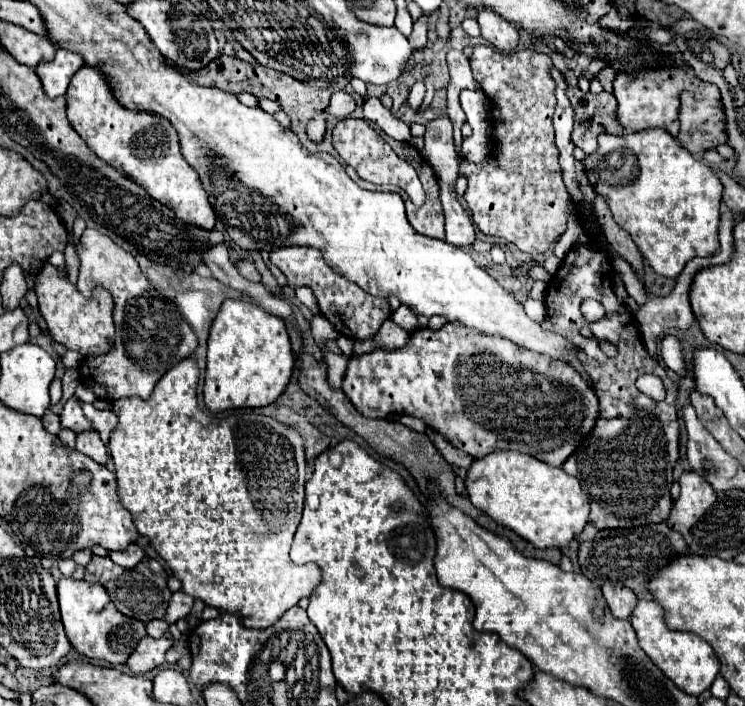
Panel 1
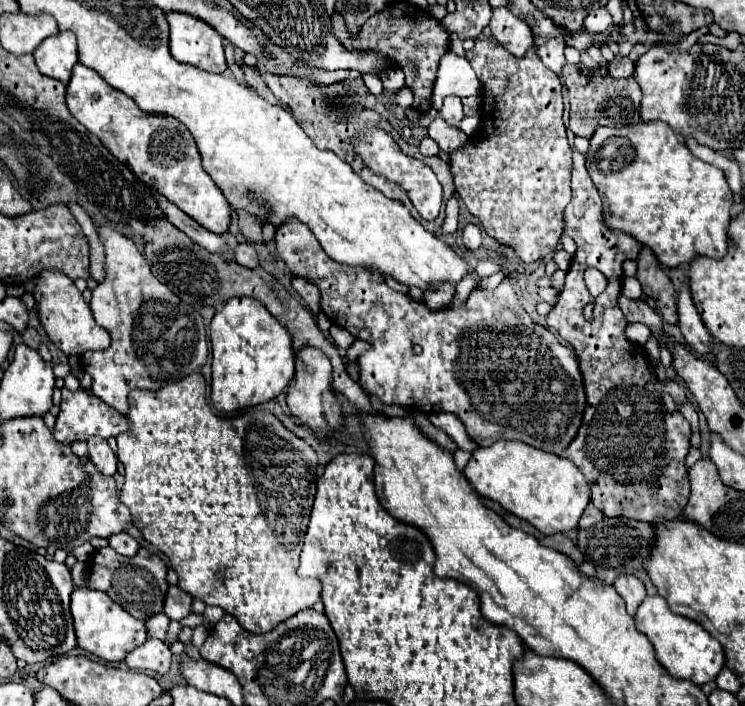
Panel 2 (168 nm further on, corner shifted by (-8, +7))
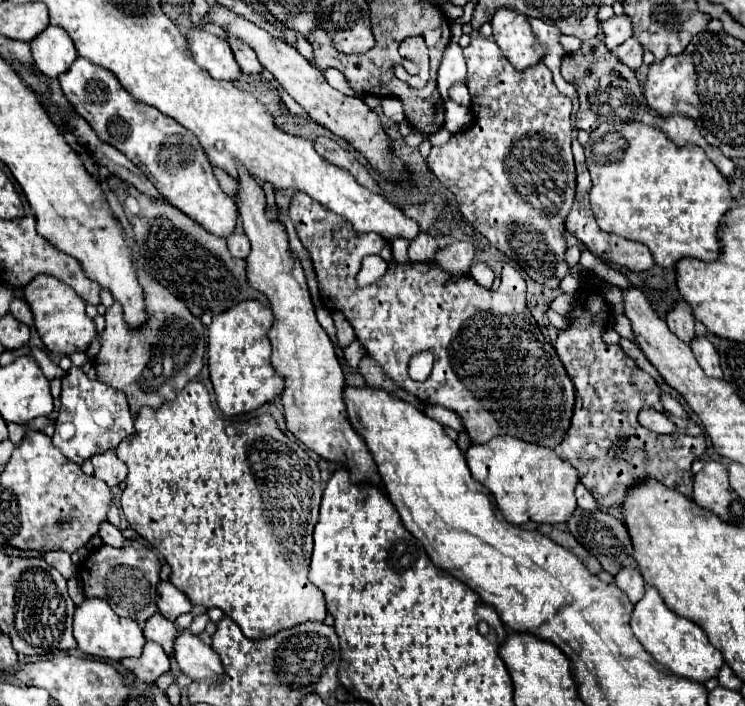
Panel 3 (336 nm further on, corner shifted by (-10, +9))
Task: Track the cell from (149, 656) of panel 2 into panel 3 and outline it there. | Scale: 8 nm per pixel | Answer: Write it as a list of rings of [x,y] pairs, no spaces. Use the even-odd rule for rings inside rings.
[[[146,642],[144,654],[140,658],[124,658],[122,666],[130,670],[140,682],[156,682],[158,676],[170,670],[170,660],[158,644]]]

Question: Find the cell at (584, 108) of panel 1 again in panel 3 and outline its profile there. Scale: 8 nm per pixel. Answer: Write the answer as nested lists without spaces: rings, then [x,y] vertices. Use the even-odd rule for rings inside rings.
[[[598,38],[584,40],[576,52],[568,52],[562,58],[562,76],[578,90],[580,110],[576,112],[576,128],[580,130],[592,132],[600,126],[600,122],[608,122],[608,116],[614,114],[614,108],[618,108],[622,120],[630,122],[642,120],[642,116],[648,112],[638,76],[628,66],[618,62],[618,58],[612,56],[606,44]]]

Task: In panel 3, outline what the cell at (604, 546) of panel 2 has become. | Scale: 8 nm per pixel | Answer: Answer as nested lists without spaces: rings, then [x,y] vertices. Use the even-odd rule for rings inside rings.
[[[576,508],[576,512],[568,518],[566,522],[570,534],[592,554],[600,560],[602,568],[606,572],[610,572],[612,576],[620,570],[620,568],[636,568],[636,562],[632,558],[632,544],[630,544],[630,536],[628,530],[624,526],[622,520],[614,518],[612,514],[604,512],[604,510],[594,510],[594,512],[586,512]]]

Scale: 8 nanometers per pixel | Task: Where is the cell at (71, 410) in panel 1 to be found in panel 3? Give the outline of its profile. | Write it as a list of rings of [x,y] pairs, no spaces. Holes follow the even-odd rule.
[[[72,366],[62,378],[60,402],[62,408],[56,420],[56,432],[52,436],[52,442],[74,464],[82,464],[94,454],[116,450],[124,438],[134,434],[134,418],[128,410],[128,400],[124,392],[100,380],[90,380],[82,372],[82,368]]]

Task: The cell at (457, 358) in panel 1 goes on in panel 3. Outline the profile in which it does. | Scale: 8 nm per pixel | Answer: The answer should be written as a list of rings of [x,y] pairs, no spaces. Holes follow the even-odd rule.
[[[304,192],[292,196],[288,216],[294,222],[304,248],[310,252],[324,306],[330,312],[344,312],[360,344],[398,386],[418,396],[424,404],[440,404],[456,412],[462,418],[470,440],[476,444],[484,444],[498,434],[508,434],[546,448],[556,448],[562,442],[574,410],[574,386],[564,372],[560,358],[556,358],[556,350],[546,342],[540,326],[532,318],[526,306],[526,282],[514,266],[504,266],[502,286],[496,292],[478,286],[470,274],[450,276],[436,262],[388,264],[382,278],[360,288],[356,284],[356,274],[362,268],[362,258],[376,254],[390,262],[390,242],[374,232],[360,236],[348,220],[328,212],[328,208],[316,204],[316,200]],[[424,350],[432,352],[434,368],[426,382],[414,382],[408,376],[408,362],[412,354]]]

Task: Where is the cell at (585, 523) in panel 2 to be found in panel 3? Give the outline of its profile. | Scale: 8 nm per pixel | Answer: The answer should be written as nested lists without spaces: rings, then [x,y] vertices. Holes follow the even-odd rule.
[[[580,482],[578,486],[576,486],[576,490],[574,490],[574,494],[576,494],[576,500],[578,500],[578,506],[582,508],[582,510],[596,510],[598,508],[598,504],[596,504],[596,500],[594,500],[594,496],[586,490],[586,486]]]

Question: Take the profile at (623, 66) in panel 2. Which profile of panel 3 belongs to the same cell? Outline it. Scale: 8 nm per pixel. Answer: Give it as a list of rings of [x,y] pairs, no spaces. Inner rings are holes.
[[[630,38],[630,40],[626,40],[624,44],[620,44],[616,48],[616,58],[632,70],[642,66],[642,56],[644,56],[644,48],[636,38]]]

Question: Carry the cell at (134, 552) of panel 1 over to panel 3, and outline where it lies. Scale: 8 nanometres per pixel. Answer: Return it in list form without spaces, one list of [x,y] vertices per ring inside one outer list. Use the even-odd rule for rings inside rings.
[[[102,522],[102,524],[100,524],[100,532],[98,532],[98,536],[102,538],[104,544],[108,544],[108,546],[116,546],[116,548],[124,542],[124,536],[120,534],[120,530],[118,530],[116,526],[112,526],[110,522]]]

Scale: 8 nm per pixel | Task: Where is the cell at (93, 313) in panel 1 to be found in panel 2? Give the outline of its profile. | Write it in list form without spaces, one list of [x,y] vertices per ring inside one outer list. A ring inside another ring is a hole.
[[[42,270],[38,274],[38,284],[32,294],[38,302],[40,322],[44,324],[50,340],[64,354],[72,356],[72,354],[84,354],[86,350],[104,350],[112,344],[110,334],[96,324],[82,292],[74,286],[74,282],[66,274],[60,274],[58,270]]]

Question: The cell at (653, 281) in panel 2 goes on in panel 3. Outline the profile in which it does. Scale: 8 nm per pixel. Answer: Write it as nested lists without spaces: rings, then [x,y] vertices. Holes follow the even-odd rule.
[[[678,300],[674,310],[668,314],[666,318],[668,322],[668,328],[686,344],[692,344],[692,340],[696,338],[696,332],[694,332],[694,316],[692,316],[692,310],[690,306],[684,302],[684,300]]]

